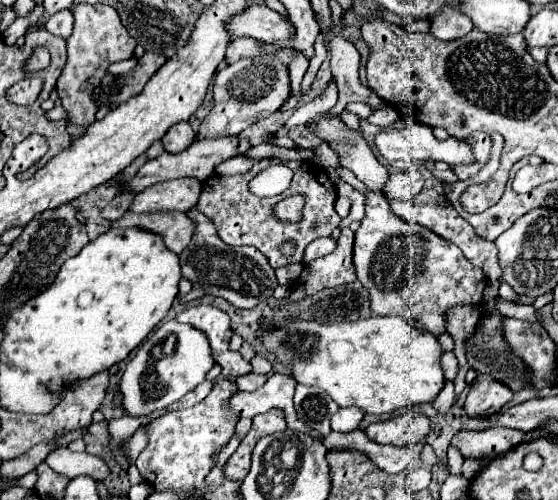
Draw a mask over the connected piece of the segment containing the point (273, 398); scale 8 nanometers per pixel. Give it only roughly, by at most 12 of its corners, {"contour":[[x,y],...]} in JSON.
{"contour":[[270,375],[256,391],[232,393],[228,405],[252,419],[278,407],[288,429],[324,441],[296,417],[290,375]]}

